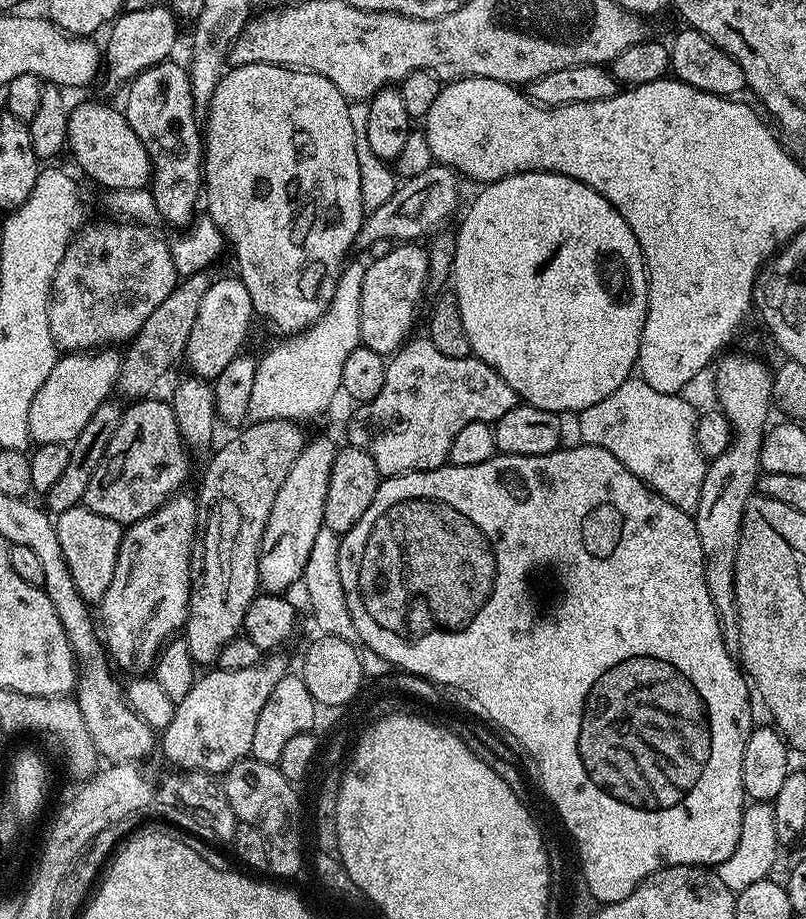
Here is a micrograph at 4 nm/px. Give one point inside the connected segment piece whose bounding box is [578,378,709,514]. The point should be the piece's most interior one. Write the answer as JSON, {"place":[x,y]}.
{"place":[654,435]}

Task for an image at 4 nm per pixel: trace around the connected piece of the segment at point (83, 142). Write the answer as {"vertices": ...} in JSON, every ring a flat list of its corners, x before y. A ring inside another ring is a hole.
{"vertices":[[80,104,71,109,68,113,68,143,67,151,72,151,72,156,76,159,76,164,93,180,96,184,101,184,104,190,134,190,135,188,148,188,152,178,152,163,146,154,146,146,142,146,142,142,138,142,138,134,134,134,134,130,130,130,130,122,125,118,123,111,119,107,111,108,108,104]]}

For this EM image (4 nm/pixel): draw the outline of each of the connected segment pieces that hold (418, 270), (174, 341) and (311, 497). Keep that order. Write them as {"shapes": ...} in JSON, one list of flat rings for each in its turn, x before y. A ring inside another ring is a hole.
{"shapes":[[[400,242,386,254,386,258,378,258,369,263,369,268,362,272,362,314,358,314,360,323,360,342,363,347,374,350,379,356,391,357,396,351,404,347,412,330,412,323,416,320,416,307,424,296,424,284,428,279,428,254,416,242]],[[207,271,196,272,193,276,183,277,165,300,155,308,154,314,142,322,142,330,127,341,120,359,120,373,116,379,115,391,129,396,135,402,151,397,156,383,175,366,184,360,184,351,190,342,190,330,194,330,194,322,198,319,198,306,202,306,202,298,206,298,206,290,210,290,213,277]],[[316,436,313,440,311,437,305,443,302,454,294,458,294,466,290,466,290,474,286,474,286,482,282,482,282,490,278,490,274,506,270,506,270,518,260,543,258,574,260,587,265,593,284,594,291,584,301,583,310,549,314,546,314,537,324,527,326,486,337,451,338,444,330,437]]]}

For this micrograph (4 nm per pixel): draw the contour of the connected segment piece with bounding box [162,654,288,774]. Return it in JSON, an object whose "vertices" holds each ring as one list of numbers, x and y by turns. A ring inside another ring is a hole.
{"vertices":[[284,654,269,655,259,664,246,666,246,670,208,670,197,679,190,694,178,701,170,722,162,730,164,756,173,769,223,774,251,753,258,714,262,714,266,698,286,674,288,660,280,655]]}

